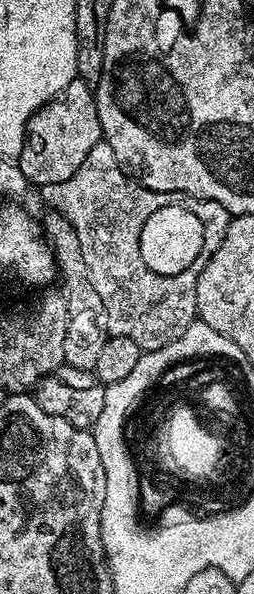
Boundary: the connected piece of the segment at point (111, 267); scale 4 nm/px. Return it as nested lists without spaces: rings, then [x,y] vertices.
[[[98,141],[96,147],[88,151],[88,159],[80,163],[80,171],[76,171],[72,179],[41,186],[40,193],[55,209],[53,212],[65,217],[76,229],[84,263],[88,263],[88,272],[92,274],[92,287],[96,287],[96,295],[100,295],[104,328],[109,336],[132,339],[132,343],[145,351],[164,347],[164,343],[172,343],[172,339],[184,335],[186,328],[198,317],[196,283],[200,271],[204,271],[216,247],[220,247],[232,220],[223,205],[202,201],[199,197],[186,200],[186,207],[194,209],[206,221],[204,237],[208,239],[204,253],[192,269],[184,269],[186,273],[160,273],[152,267],[144,269],[138,241],[144,233],[144,219],[160,205],[161,192],[145,189],[135,181],[122,168],[116,155],[112,155],[112,147],[108,147],[106,141]]]

